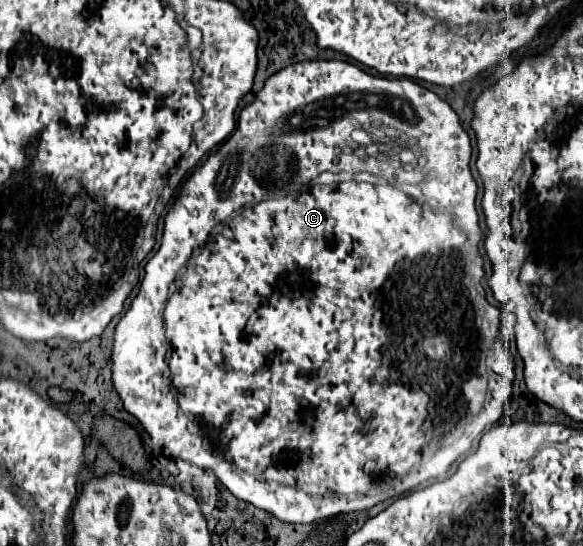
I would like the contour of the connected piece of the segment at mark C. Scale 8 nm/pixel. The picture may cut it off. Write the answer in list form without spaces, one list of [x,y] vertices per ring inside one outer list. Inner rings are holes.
[[[302,61],[274,73],[262,91],[256,93],[254,101],[240,111],[234,133],[182,185],[178,199],[164,218],[160,249],[144,265],[140,291],[114,331],[112,381],[126,411],[148,431],[154,454],[164,453],[165,457],[212,469],[234,497],[266,509],[286,523],[312,523],[342,511],[368,509],[386,499],[396,501],[412,491],[426,489],[426,479],[430,483],[430,477],[444,477],[448,467],[462,453],[470,451],[470,445],[462,445],[462,441],[478,435],[484,427],[480,421],[476,423],[480,417],[470,417],[470,403],[462,393],[462,383],[478,375],[476,367],[480,361],[476,311],[464,283],[466,271],[460,253],[468,241],[470,249],[474,249],[482,239],[474,207],[478,187],[468,167],[470,155],[470,137],[452,107],[410,79],[374,77],[348,61]],[[368,126],[383,126],[383,142],[385,145],[390,142],[390,151],[380,152],[376,157],[345,154],[343,147],[352,143],[363,147],[373,143],[366,130]],[[226,227],[230,233],[214,237],[222,235]]]

